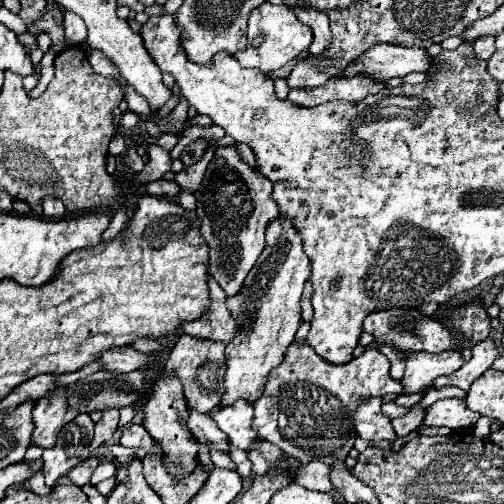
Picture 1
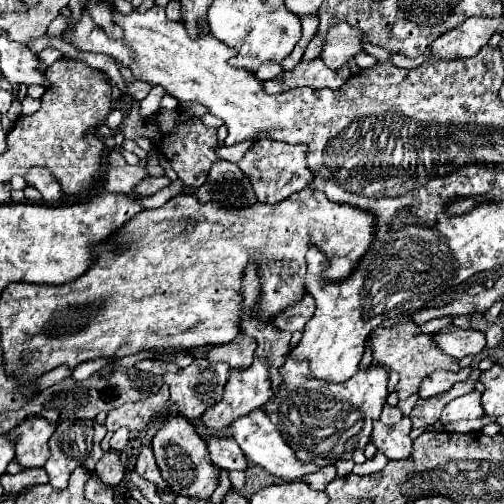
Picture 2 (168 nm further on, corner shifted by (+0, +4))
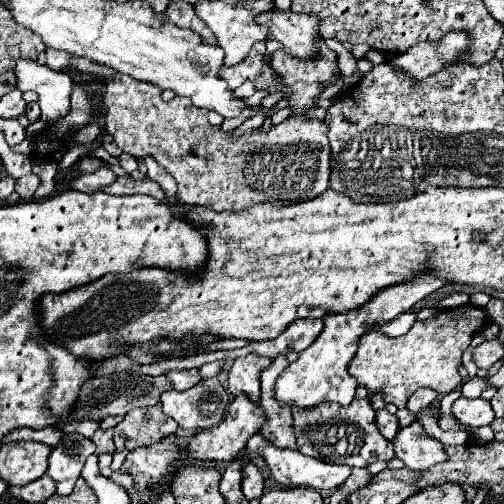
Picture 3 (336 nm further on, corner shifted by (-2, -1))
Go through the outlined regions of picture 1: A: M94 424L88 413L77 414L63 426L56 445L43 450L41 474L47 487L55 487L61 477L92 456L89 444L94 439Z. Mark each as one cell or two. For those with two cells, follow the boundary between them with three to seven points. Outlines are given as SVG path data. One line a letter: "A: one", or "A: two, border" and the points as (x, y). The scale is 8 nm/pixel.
A: one

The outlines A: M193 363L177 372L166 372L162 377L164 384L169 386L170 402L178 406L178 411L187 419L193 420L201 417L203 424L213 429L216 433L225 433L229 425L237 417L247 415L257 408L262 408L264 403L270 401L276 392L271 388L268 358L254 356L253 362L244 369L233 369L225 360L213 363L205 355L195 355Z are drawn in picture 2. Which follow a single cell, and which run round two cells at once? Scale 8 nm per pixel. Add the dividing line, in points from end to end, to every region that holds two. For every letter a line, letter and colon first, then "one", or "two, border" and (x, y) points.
A: two, border (230, 368), (227, 372), (222, 396), (209, 406), (201, 416)

